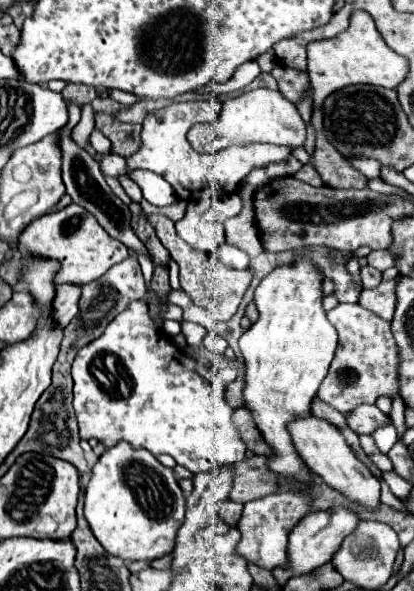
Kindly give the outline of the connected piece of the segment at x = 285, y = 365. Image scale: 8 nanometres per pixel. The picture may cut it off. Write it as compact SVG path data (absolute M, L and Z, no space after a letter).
M298 257L294 265L276 267L268 277L262 279L254 293L254 303L258 307L258 321L240 337L240 351L246 363L242 401L244 407L252 411L254 423L262 433L264 441L272 447L272 455L268 457L270 471L284 475L288 481L306 483L308 487L312 487L310 469L306 467L304 459L296 453L296 447L288 433L288 423L292 423L298 417L310 417L312 399L316 397L322 379L328 373L338 345L338 333L330 325L322 309L322 273L310 263L308 257Z

